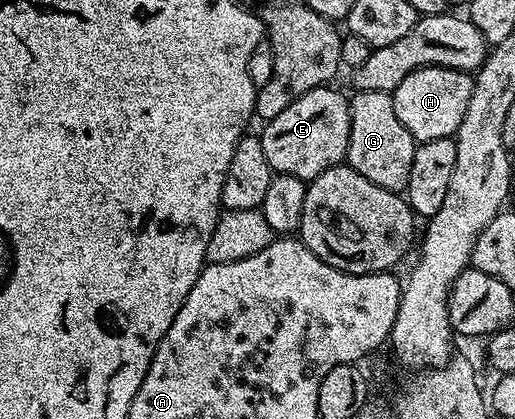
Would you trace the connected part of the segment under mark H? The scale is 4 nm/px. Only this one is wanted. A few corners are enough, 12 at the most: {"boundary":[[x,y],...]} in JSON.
{"boundary":[[416,68],[391,95],[414,141],[456,137],[473,76]]}

